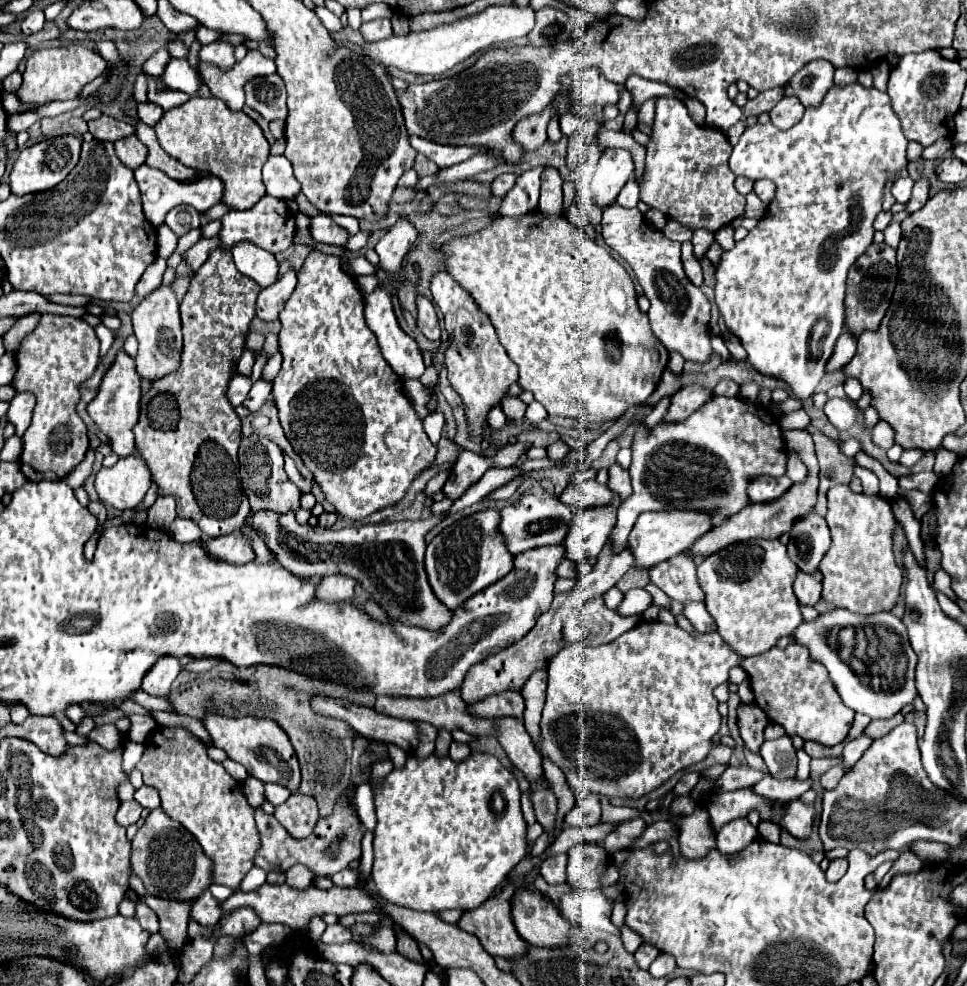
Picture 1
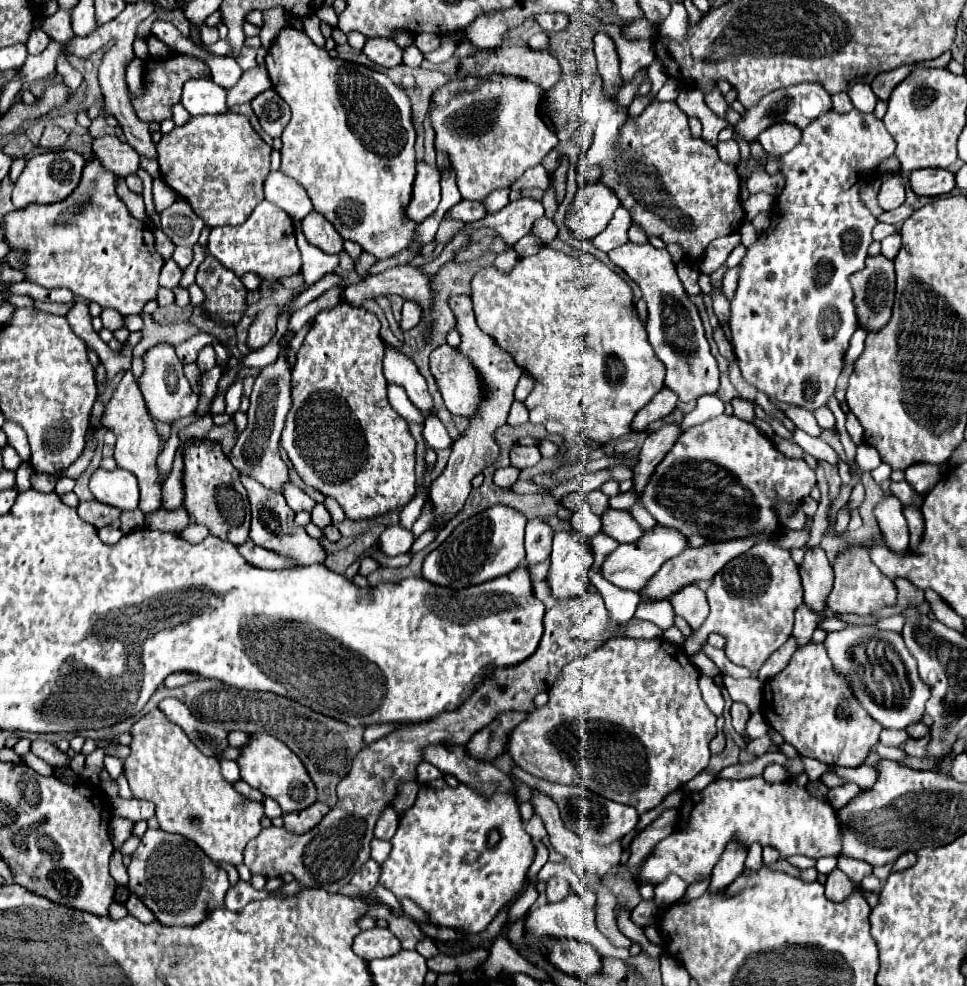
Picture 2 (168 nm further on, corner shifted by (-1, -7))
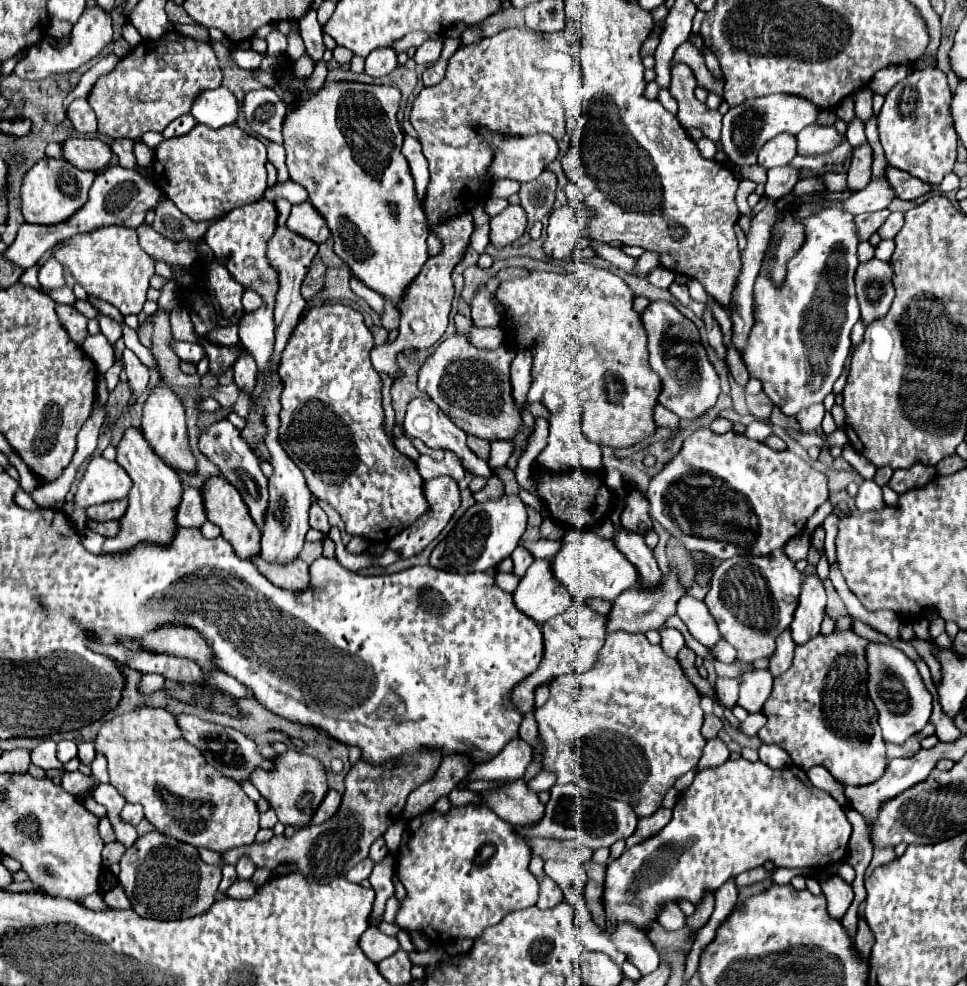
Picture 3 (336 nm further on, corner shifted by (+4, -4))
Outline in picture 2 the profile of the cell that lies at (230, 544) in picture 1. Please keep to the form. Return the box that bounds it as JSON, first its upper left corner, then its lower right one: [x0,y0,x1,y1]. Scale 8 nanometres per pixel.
[238,541,296,569]

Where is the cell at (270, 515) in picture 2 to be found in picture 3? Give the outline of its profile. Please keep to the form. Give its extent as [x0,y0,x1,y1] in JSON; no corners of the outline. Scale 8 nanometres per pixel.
[199,420,269,528]

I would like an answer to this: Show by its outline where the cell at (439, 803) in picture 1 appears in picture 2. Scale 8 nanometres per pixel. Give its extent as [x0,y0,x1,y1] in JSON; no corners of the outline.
[380,785,536,935]

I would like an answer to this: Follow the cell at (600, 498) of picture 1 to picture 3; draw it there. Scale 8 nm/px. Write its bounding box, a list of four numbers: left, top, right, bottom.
[615,528,661,586]

